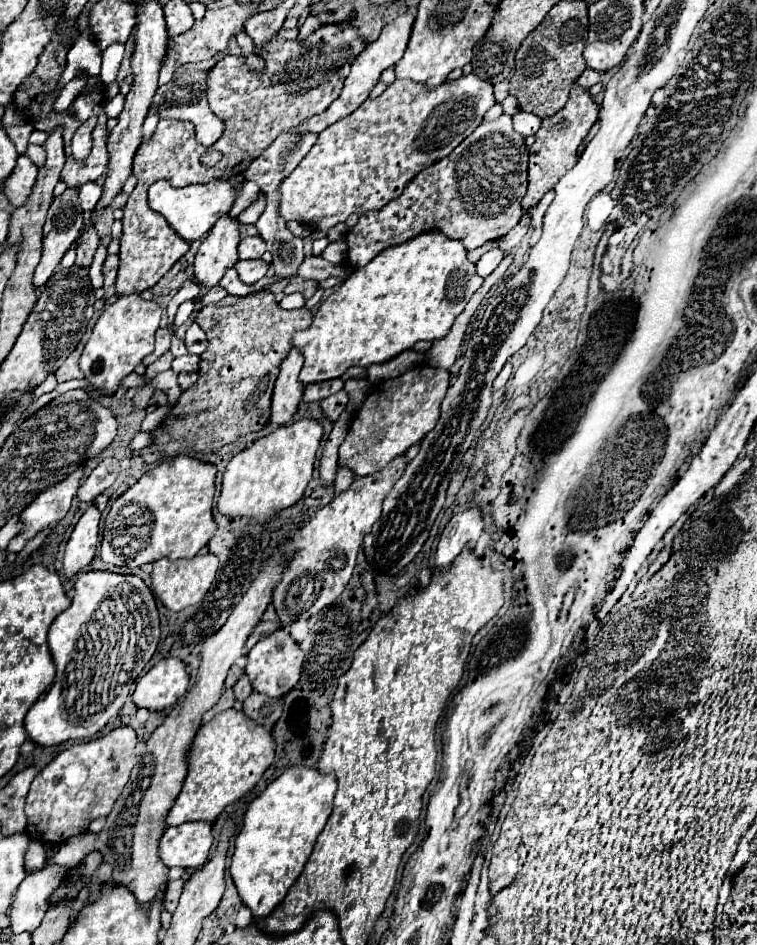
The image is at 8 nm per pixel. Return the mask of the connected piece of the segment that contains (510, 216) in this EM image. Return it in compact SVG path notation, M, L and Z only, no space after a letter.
M501 114L493 122L481 122L447 158L419 172L399 198L381 210L359 216L357 226L345 236L349 264L355 268L365 266L385 248L403 244L429 230L461 240L467 250L503 238L523 216L521 200L527 190L527 152L525 138L513 130L509 114Z

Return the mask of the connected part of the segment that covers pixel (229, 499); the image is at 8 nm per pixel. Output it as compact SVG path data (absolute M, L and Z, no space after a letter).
M303 418L293 424L279 426L269 436L255 440L251 448L233 456L227 464L217 510L227 518L255 518L255 522L267 524L281 510L295 506L311 480L321 436L321 424L311 418Z

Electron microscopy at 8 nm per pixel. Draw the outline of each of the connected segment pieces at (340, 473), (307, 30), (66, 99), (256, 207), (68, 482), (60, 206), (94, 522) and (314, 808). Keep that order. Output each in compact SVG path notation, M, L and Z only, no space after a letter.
M337 467L336 478L335 478L335 489L340 493L346 491L354 478L354 473L348 468Z
M311 14L311 16L303 22L303 26L301 26L301 30L299 30L299 38L307 38L307 36L309 36L309 34L313 34L319 26L321 26L319 18L317 18L315 14Z
M76 77L65 85L53 104L54 112L62 112L69 108L86 82L85 77Z
M261 194L261 196L255 200L255 204L251 204L251 206L237 218L237 222L239 222L239 224L255 224L257 218L261 216L263 208L265 208L265 196Z
M83 468L75 470L71 474L71 478L63 478L61 482L55 482L53 486L49 486L49 490L43 490L23 512L21 512L21 520L23 520L23 532L17 534L9 544L7 550L9 552L21 552L25 542L31 540L39 530L47 528L47 526L57 526L57 522L61 518L65 518L65 514L69 512L71 500L77 494L79 482L83 478Z
M67 188L49 208L43 230L43 258L33 276L35 288L41 288L49 280L55 266L83 228L83 210L77 206L77 190L79 188Z
M91 504L87 512L79 518L75 530L71 532L71 538L65 548L65 560L63 560L63 570L69 580L75 574L79 574L85 566L89 566L91 560L95 558L97 540L99 540L99 520L101 514Z
M291 766L249 804L235 836L231 876L243 904L255 918L269 916L303 872L305 860L309 860L317 836L333 810L335 792L337 782L333 774L325 776L315 768Z

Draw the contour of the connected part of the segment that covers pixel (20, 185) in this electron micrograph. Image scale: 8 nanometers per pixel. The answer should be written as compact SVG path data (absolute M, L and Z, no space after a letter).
M19 156L13 174L5 182L3 194L7 196L7 200L13 206L19 208L27 202L27 198L35 186L35 180L37 180L37 166L27 156Z

